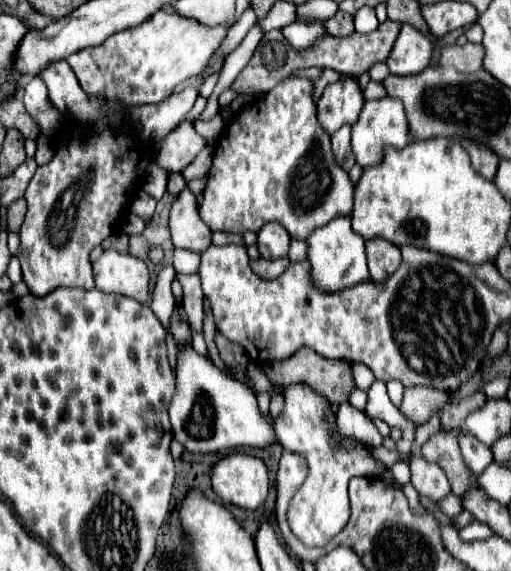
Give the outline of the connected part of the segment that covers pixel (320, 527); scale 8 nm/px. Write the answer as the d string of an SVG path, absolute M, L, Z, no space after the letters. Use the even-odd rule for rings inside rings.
M295 383L285 387L285 409L275 419L277 441L307 459L309 475L289 507L289 525L299 541L307 547L325 547L349 521L347 483L355 475L375 477L385 473L385 465L373 457L373 447L355 441L349 449L343 445L343 435L337 429L337 417L331 403L309 386Z

